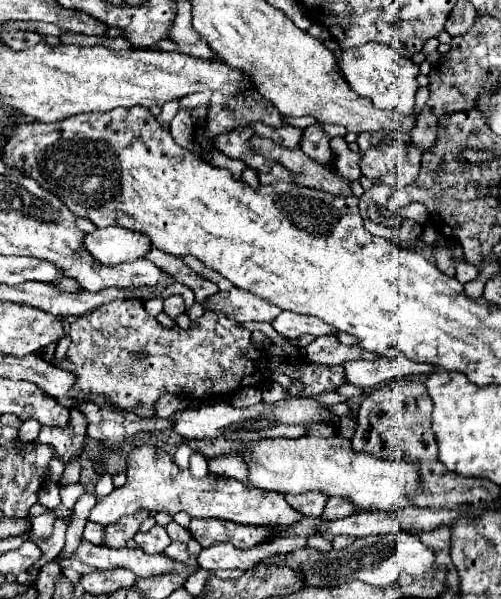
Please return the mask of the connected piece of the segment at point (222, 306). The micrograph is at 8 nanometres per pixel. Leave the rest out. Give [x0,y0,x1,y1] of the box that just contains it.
[204,289,282,323]

